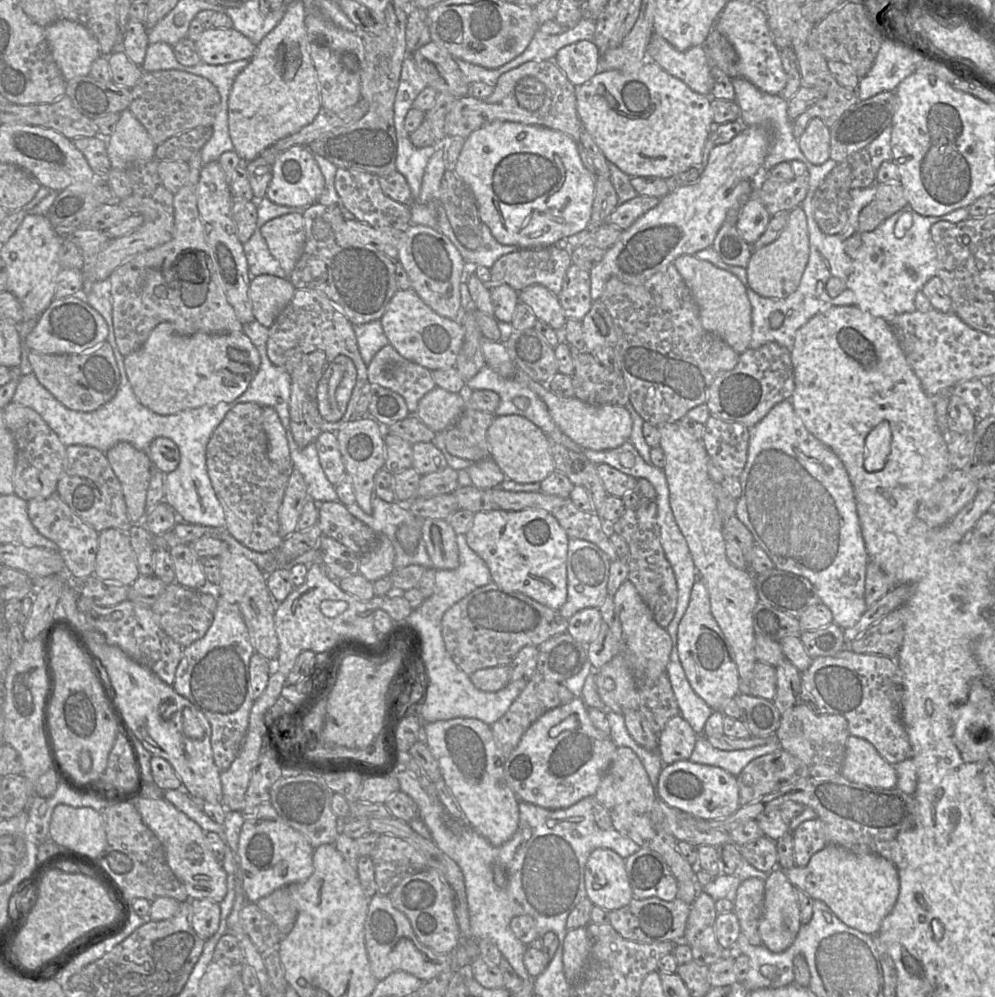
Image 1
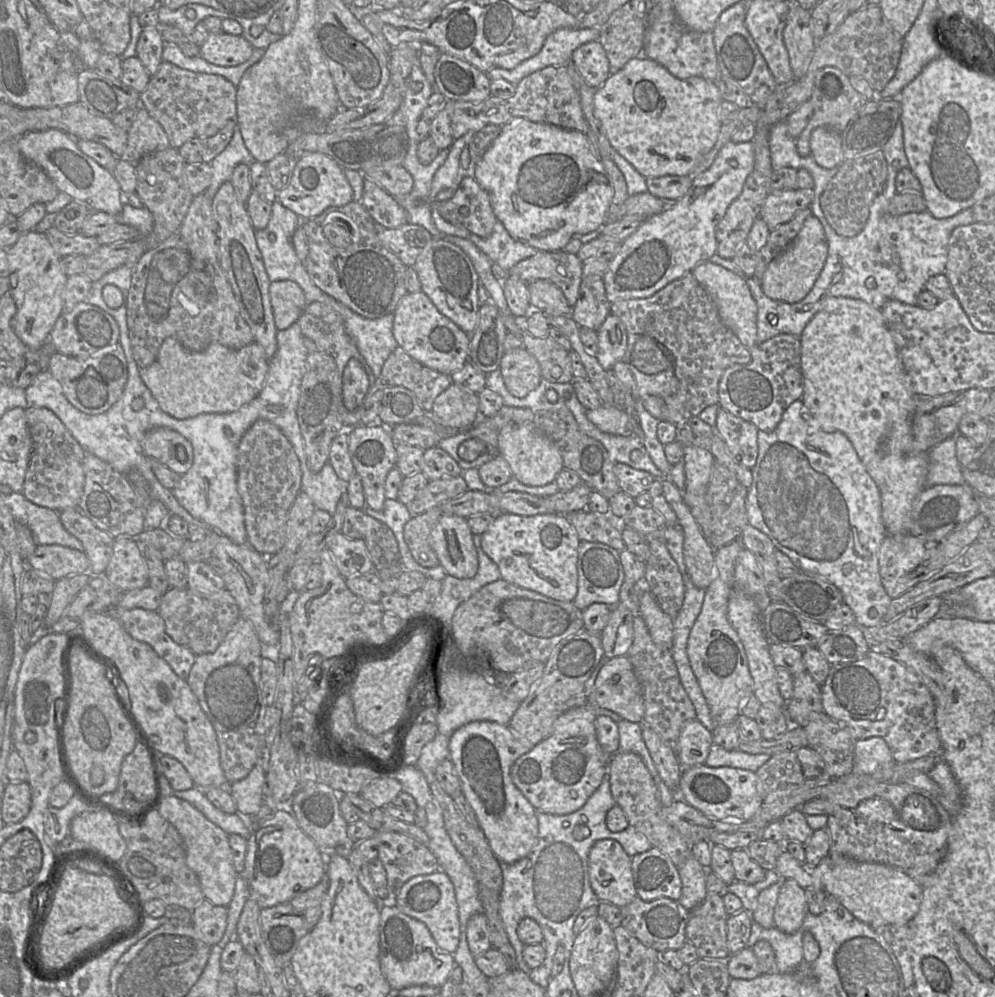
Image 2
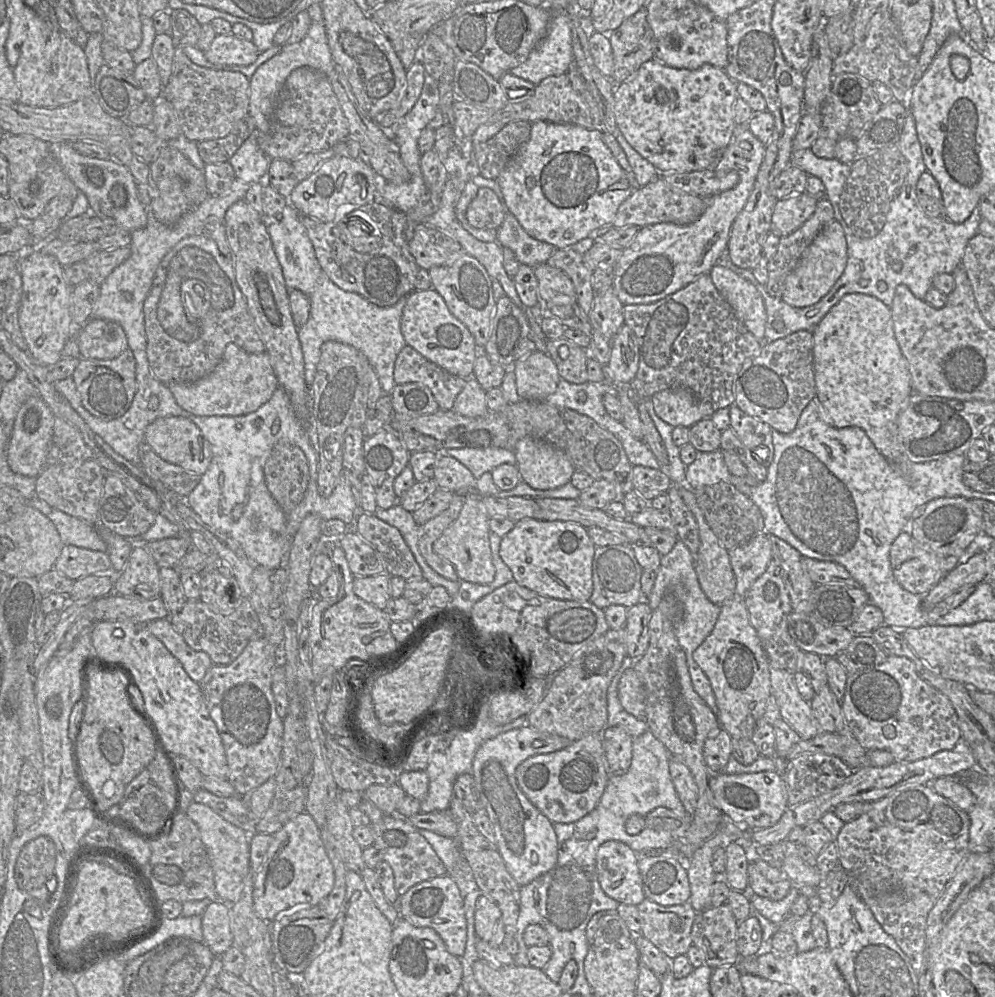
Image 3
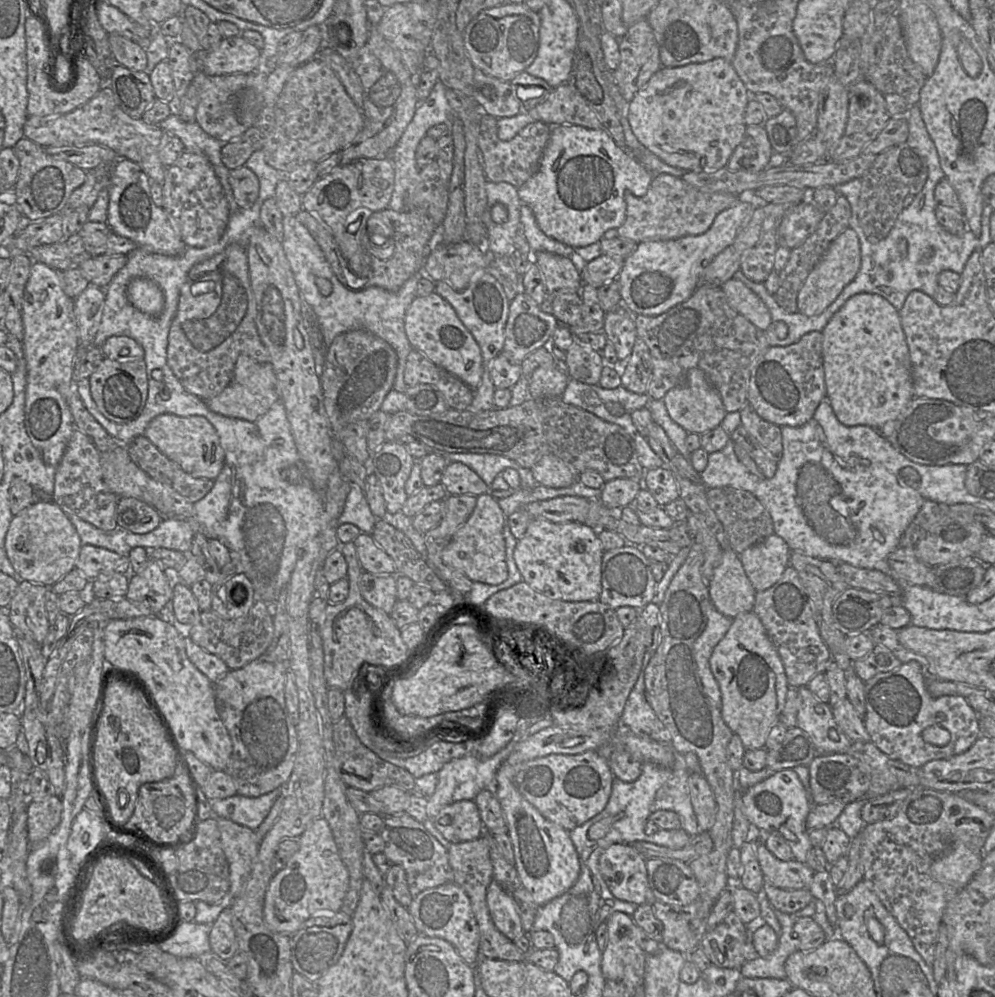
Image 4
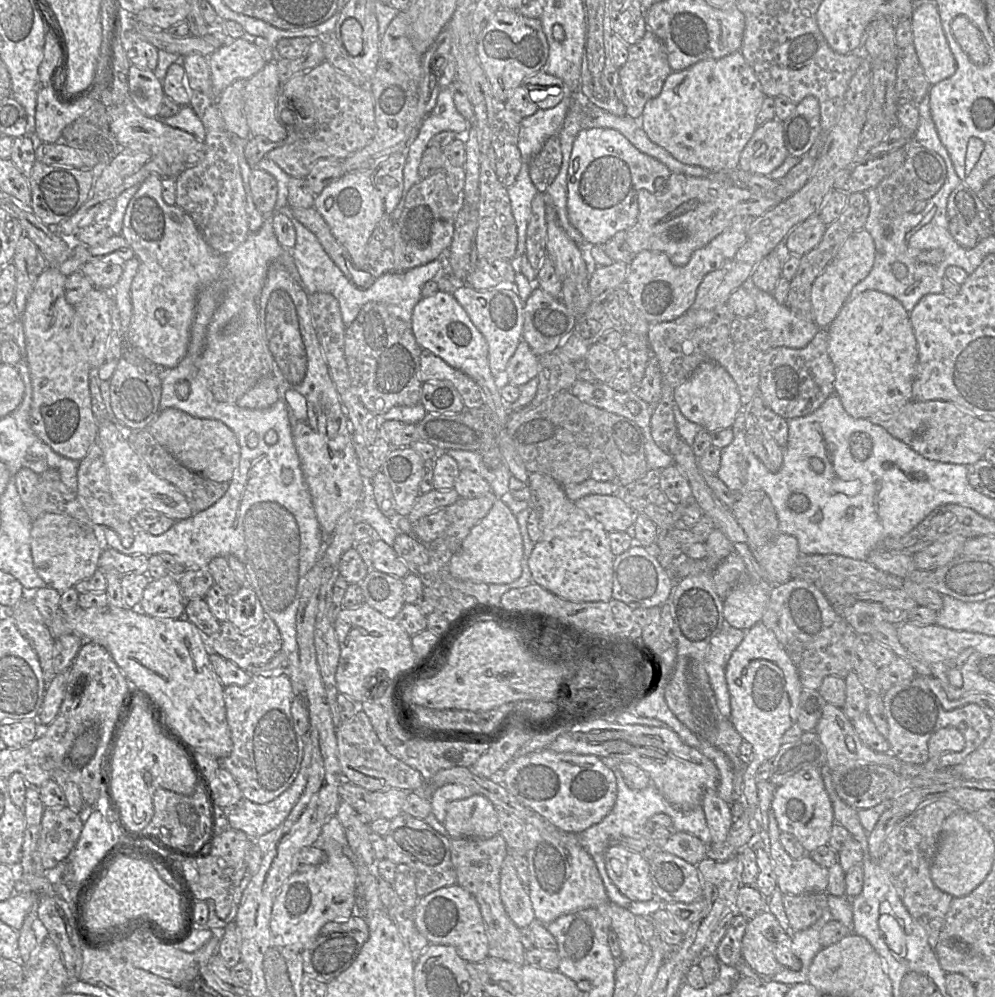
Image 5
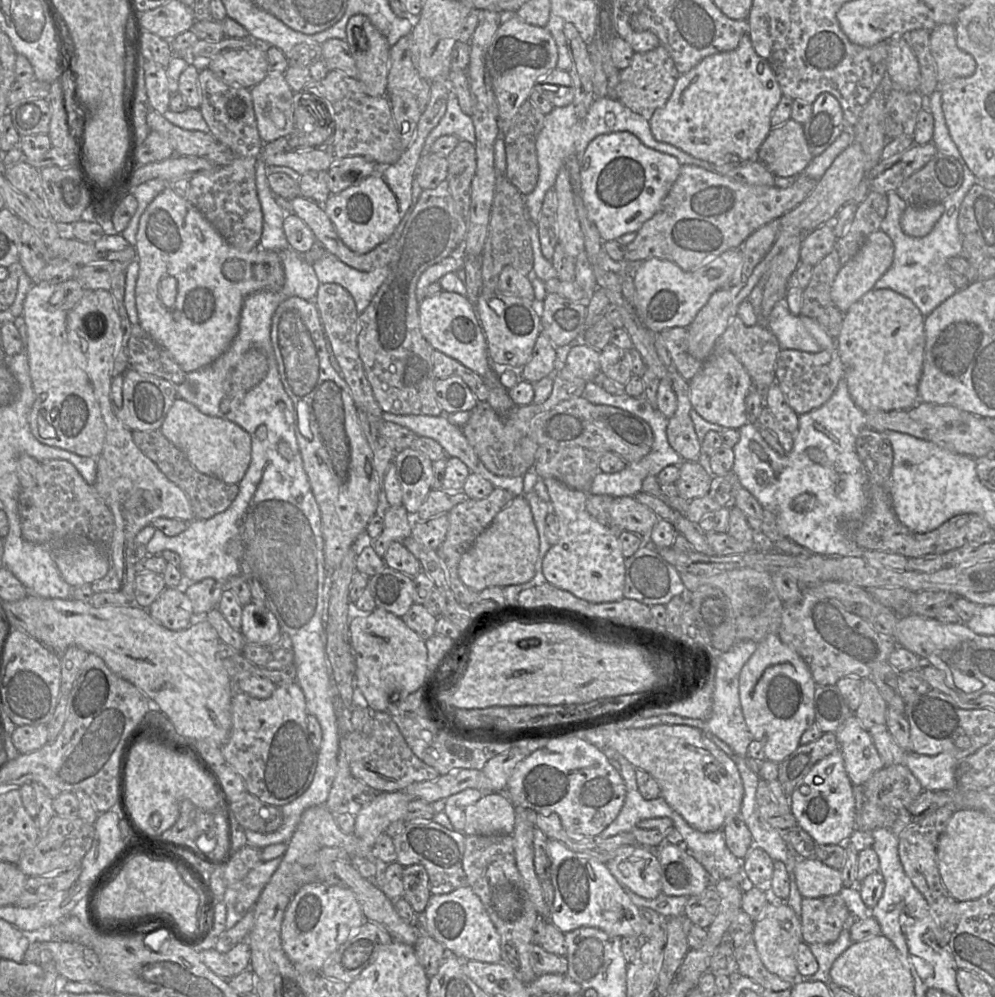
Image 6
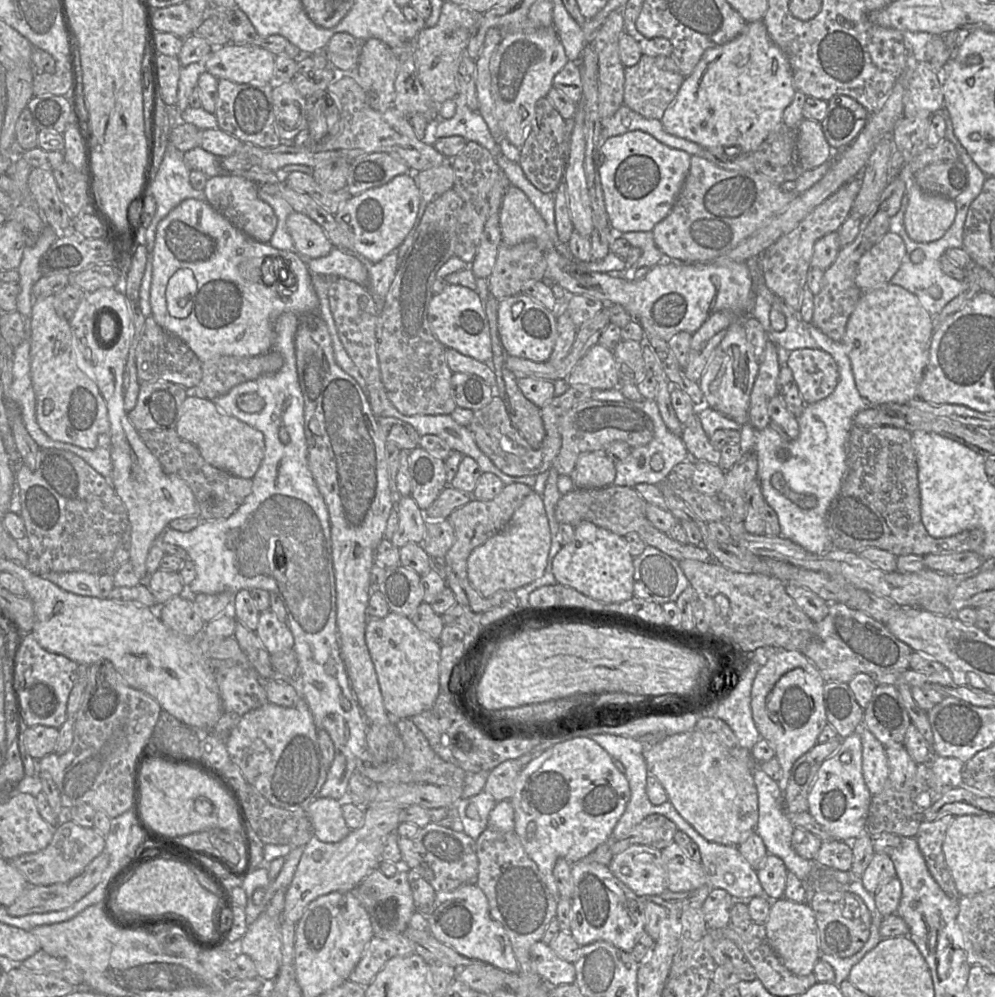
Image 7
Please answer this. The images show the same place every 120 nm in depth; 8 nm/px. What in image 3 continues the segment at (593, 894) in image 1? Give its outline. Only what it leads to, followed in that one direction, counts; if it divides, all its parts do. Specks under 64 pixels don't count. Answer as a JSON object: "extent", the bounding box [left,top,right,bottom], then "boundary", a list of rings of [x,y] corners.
{"extent":[596,840,646,906],"boundary":[[[609,840],[600,845],[596,854],[596,874],[601,888],[610,898],[634,906],[646,898],[639,857],[620,841]]]}

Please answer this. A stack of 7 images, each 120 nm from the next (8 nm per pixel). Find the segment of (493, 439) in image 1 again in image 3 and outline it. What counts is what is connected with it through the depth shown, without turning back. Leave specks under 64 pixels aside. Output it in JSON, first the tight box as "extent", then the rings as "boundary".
{"extent":[513,437,576,489],"boundary":[[[525,437],[513,452],[522,481],[534,489],[561,487],[570,482],[576,471],[562,450],[543,440]]]}

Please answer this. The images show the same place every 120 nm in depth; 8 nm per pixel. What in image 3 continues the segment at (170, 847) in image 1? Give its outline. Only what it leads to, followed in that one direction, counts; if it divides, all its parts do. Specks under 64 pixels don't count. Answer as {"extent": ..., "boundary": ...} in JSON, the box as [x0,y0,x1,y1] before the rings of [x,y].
{"extent":[185,802,250,902],"boundary":[[[192,802],[185,814],[198,826],[202,842],[206,848],[213,873],[216,891],[219,897],[236,902],[243,889],[250,870],[250,837],[241,828],[226,821],[210,807]]]}

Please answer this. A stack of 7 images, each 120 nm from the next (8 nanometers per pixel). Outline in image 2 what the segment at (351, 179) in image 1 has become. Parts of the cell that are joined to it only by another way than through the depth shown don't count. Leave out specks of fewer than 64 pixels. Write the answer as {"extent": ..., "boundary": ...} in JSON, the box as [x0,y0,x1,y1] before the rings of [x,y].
{"extent":[359,179,408,229],"boundary":[[[369,179],[364,181],[363,194],[359,202],[374,221],[384,228],[394,229],[408,223],[405,210],[393,196]]]}

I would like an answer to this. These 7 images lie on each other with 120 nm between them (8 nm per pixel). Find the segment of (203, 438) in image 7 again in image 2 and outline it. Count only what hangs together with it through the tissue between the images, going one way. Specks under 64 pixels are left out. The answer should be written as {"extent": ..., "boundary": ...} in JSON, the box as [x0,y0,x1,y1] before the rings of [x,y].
{"extent":[143,427,193,475],"boundary":[[[159,427],[150,431],[143,440],[143,450],[147,457],[179,475],[184,475],[193,464],[191,442],[170,428]]]}

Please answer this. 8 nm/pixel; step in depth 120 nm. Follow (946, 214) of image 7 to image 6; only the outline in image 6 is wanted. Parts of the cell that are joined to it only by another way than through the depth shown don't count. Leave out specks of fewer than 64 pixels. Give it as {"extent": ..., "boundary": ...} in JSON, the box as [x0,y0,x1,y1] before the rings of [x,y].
{"extent":[900,203,945,238],"boundary":[[[943,203],[926,207],[907,205],[900,219],[900,225],[907,235],[921,238],[928,235],[945,211]]]}

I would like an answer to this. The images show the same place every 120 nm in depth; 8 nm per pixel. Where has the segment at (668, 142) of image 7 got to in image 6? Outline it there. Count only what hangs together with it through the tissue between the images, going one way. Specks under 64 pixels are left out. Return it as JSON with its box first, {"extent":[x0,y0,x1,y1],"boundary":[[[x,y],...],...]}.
{"extent":[524,98,715,223],"boundary":[[[595,98],[586,116],[582,119],[576,115],[573,103],[564,107],[554,107],[553,110],[545,114],[543,128],[536,138],[535,148],[539,165],[537,184],[531,193],[524,195],[524,204],[531,223],[533,221],[537,222],[544,197],[550,189],[553,189],[558,173],[566,159],[571,156],[577,156],[580,164],[581,156],[588,144],[595,137],[612,132],[629,132],[635,135],[645,146],[674,156],[681,165],[694,165],[710,172],[715,172],[711,163],[694,158],[671,144],[657,141],[651,132],[649,121],[631,111],[618,99]]]}

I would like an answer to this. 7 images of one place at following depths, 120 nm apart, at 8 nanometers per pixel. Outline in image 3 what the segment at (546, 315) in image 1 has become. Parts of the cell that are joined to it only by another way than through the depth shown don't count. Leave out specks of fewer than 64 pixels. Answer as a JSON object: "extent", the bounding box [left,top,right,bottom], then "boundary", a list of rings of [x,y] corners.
{"extent":[534,263,575,302],"boundary":[[[546,263],[534,267],[538,280],[539,302],[548,302],[559,294],[575,298],[575,288],[572,280],[562,270]]]}

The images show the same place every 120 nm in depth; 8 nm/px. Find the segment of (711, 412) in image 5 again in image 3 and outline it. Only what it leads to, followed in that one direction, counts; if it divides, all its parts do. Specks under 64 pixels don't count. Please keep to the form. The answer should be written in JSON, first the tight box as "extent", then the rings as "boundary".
{"extent":[650,388,705,427],"boundary":[[[686,388],[662,390],[650,397],[656,414],[673,427],[692,425],[705,418],[697,397]]]}

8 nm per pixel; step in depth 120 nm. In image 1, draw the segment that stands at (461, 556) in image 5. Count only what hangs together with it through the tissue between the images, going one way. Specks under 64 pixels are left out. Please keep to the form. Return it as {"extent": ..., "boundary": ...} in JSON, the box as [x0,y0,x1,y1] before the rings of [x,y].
{"extent":[421,519,459,570],"boundary":[[[424,519],[421,537],[436,570],[454,570],[459,566],[456,533],[445,519]]]}

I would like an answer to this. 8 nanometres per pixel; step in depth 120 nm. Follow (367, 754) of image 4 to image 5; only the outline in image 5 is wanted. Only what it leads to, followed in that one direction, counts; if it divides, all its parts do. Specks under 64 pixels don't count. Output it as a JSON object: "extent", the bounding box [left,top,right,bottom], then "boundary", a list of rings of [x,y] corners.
{"extent":[336,709,428,792],"boundary":[[[360,709],[349,720],[336,728],[338,760],[345,781],[349,781],[369,792],[390,788],[408,792],[423,791],[428,784],[420,772],[391,755],[380,742],[368,716]]]}

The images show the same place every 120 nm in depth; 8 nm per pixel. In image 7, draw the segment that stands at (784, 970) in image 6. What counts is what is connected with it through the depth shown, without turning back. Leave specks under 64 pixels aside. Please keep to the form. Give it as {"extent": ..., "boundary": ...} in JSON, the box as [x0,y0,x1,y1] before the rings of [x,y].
{"extent":[764,898,821,976],"boundary":[[[785,898],[774,899],[770,905],[769,916],[764,922],[770,946],[792,973],[800,976],[811,974],[821,955],[813,909],[807,903],[797,903]]]}

